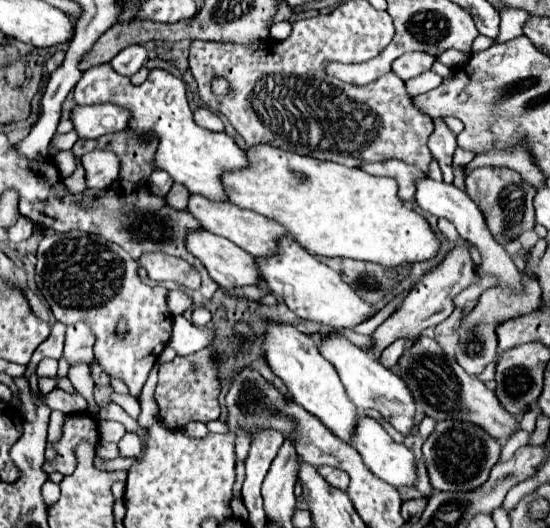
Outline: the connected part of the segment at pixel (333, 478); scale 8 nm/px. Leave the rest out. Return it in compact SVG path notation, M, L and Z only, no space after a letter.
M319 466L317 472L335 488L339 490L347 490L347 484L349 484L349 476L343 472L343 470L337 470L337 468L331 468L331 466Z

